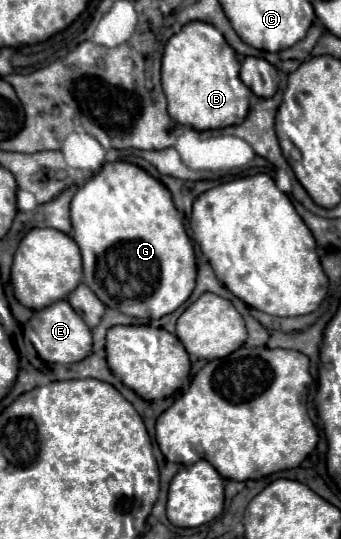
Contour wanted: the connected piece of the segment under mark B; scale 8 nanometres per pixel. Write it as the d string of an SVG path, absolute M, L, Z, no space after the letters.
M188 22L178 34L174 34L164 50L162 58L162 88L168 100L168 114L184 126L194 130L216 130L232 124L242 124L250 106L250 88L240 80L240 62L236 52L228 46L220 30L208 22Z

